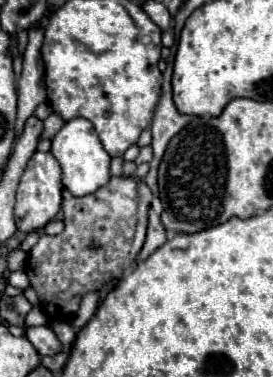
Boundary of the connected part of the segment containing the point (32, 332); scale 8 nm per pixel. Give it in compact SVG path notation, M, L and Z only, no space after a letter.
M36 326L36 328L28 328L26 338L34 344L34 348L38 350L40 356L56 356L58 352L62 352L62 344L56 338L56 334L48 328L48 326Z

